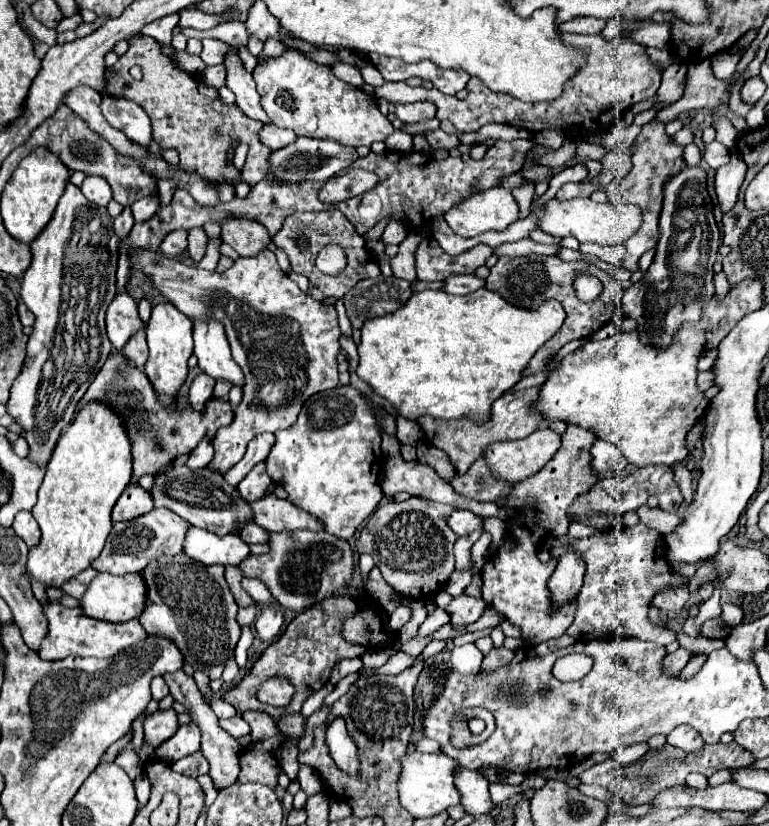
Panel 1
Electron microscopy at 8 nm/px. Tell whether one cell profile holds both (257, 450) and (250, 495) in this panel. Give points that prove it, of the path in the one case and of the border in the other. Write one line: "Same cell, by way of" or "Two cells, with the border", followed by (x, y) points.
Two cells, with the border (237, 486), (240, 484), (240, 481), (242, 481), (242, 479), (258, 463), (265, 462)

